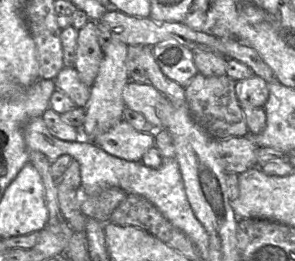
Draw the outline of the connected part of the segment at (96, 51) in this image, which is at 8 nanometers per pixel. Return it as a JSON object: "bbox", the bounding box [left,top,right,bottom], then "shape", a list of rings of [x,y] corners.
{"bbox":[74,20,103,87],"shape":[[[89,20],[78,31],[77,49],[74,68],[80,80],[91,87],[97,77],[100,64],[103,60],[103,49],[98,41],[97,24]]]}

